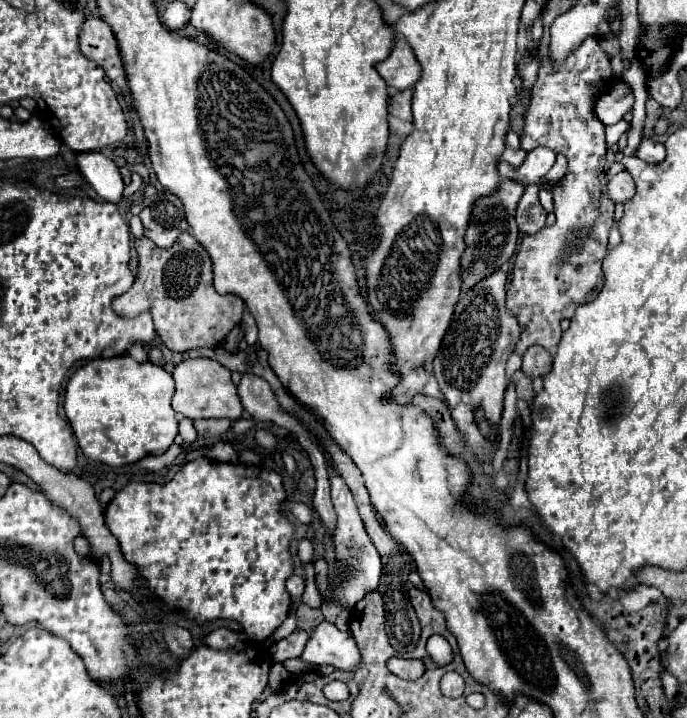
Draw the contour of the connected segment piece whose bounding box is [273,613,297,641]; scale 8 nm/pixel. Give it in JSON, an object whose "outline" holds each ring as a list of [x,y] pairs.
{"outline":[[[291,613],[287,619],[285,619],[285,623],[282,623],[275,631],[274,638],[276,641],[281,639],[285,639],[285,637],[289,637],[293,631],[295,631],[295,623],[297,623],[297,619],[295,619],[295,615]]]}

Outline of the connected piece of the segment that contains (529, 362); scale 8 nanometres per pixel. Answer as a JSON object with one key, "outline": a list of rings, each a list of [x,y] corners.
{"outline":[[[533,345],[527,349],[527,353],[523,355],[523,373],[529,377],[543,377],[545,373],[549,373],[551,369],[551,355],[547,349]]]}

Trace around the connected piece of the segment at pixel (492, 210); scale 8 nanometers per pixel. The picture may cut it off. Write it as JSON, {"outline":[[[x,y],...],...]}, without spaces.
{"outline":[[[501,181],[499,187],[495,189],[495,193],[479,197],[473,203],[469,227],[465,233],[467,247],[461,255],[461,289],[463,291],[473,289],[473,285],[477,285],[477,281],[489,277],[489,273],[495,273],[513,257],[513,253],[517,249],[517,241],[519,241],[515,209],[517,209],[517,203],[519,203],[523,191],[525,191],[525,187],[521,183]]]}

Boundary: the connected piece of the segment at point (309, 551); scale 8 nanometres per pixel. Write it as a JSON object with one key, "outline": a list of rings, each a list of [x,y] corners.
{"outline":[[[303,539],[303,541],[299,543],[299,559],[301,559],[303,565],[313,563],[313,545],[311,545],[311,541]]]}

